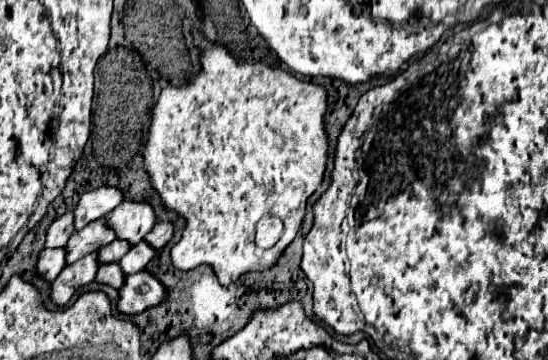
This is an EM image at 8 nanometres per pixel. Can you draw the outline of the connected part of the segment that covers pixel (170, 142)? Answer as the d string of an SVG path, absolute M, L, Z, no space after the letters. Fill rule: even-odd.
M193 29L193 37L203 51L203 69L191 87L161 91L153 105L145 167L163 205L187 219L181 241L171 249L173 265L189 271L207 263L215 269L221 285L229 285L243 273L273 265L279 253L293 241L305 215L305 203L325 173L327 135L323 131L323 115L327 111L327 97L323 87L303 83L279 67L235 61L225 47L211 45L197 29ZM263 215L279 215L285 225L277 245L265 251L255 245L255 223Z

